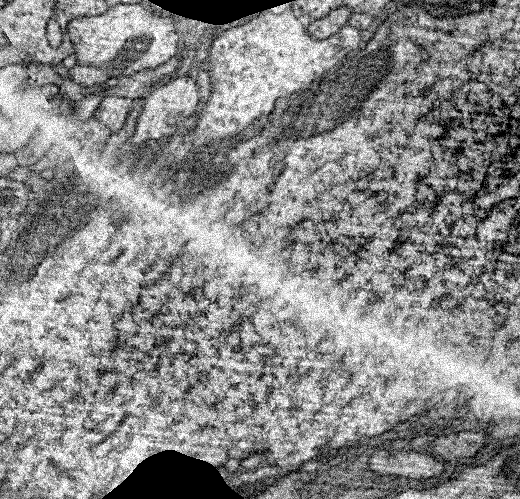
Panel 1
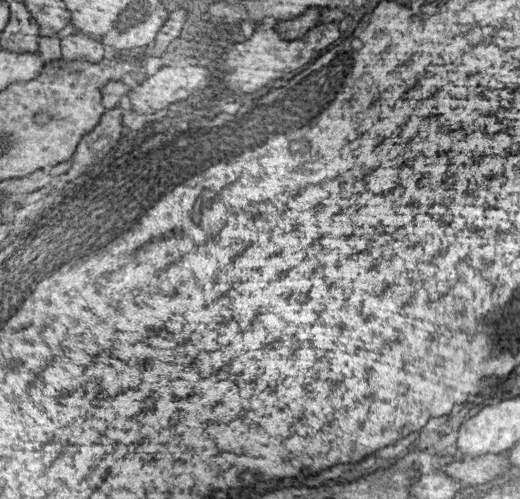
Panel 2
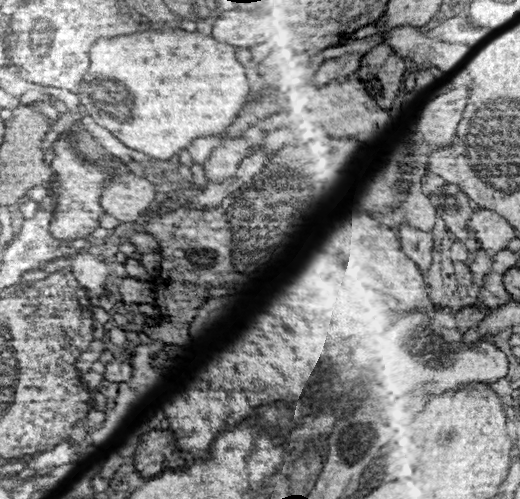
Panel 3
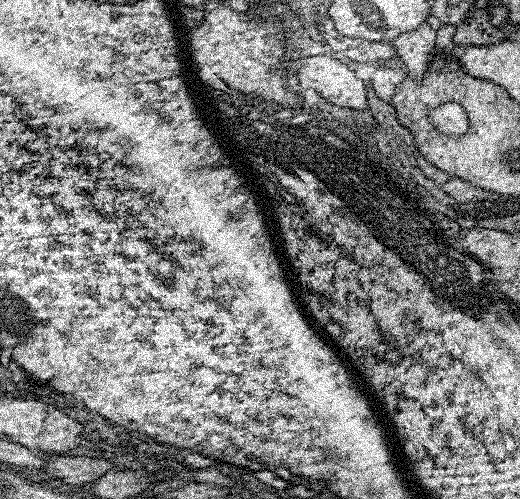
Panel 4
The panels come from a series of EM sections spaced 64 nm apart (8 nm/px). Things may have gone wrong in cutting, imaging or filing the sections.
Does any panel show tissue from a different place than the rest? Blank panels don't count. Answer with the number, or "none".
3

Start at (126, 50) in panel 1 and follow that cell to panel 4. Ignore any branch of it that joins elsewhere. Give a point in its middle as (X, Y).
(382, 7)

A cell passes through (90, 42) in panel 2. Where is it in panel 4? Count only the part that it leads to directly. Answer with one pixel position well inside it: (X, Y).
(416, 46)

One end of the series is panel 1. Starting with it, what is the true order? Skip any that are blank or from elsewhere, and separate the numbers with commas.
1, 4, 2

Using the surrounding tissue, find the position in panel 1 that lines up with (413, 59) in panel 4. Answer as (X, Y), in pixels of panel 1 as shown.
(93, 93)

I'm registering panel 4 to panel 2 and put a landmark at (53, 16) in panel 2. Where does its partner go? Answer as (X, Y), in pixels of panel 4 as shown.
(443, 5)

